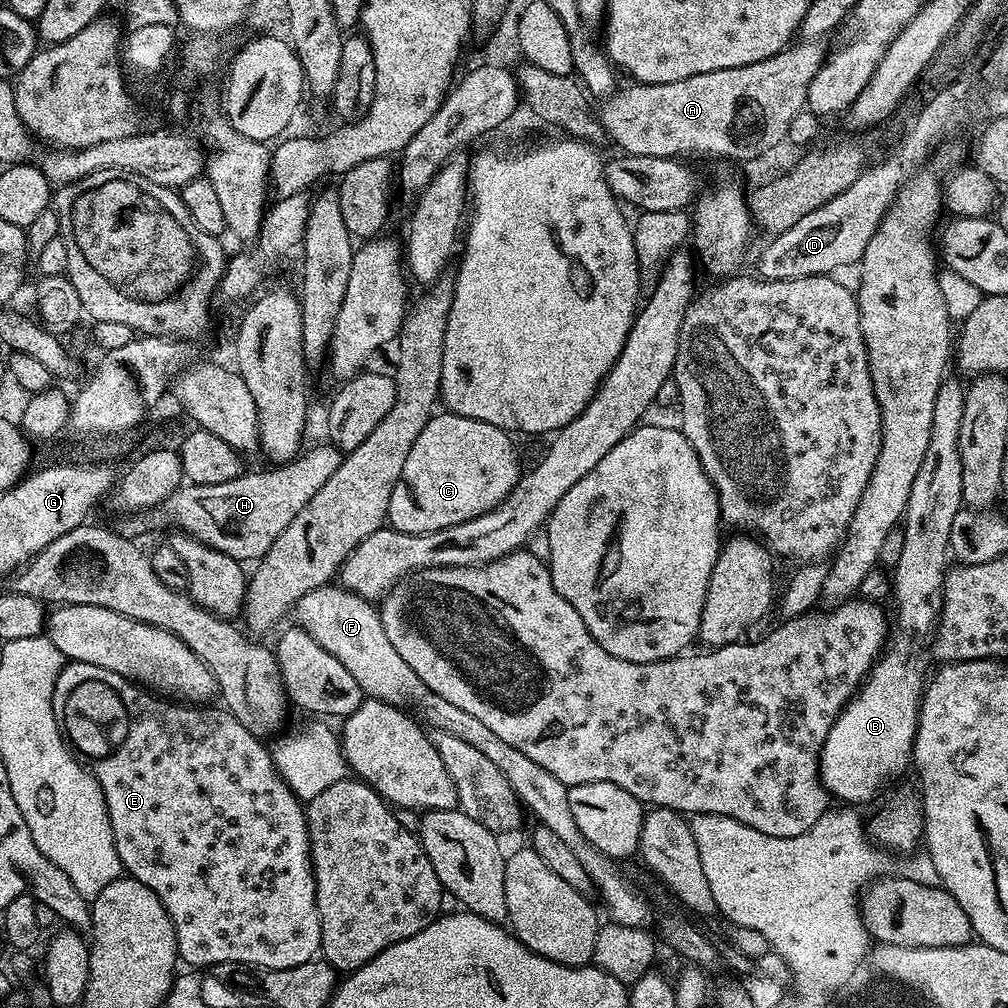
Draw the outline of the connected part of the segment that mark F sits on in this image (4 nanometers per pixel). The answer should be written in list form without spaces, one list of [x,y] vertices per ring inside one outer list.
[[[325,586],[310,590],[296,603],[294,616],[295,623],[304,628],[322,646],[322,650],[330,650],[350,674],[354,674],[354,682],[363,690],[365,697],[373,700],[385,700],[387,704],[397,706],[409,706],[420,708],[420,712],[433,724],[433,729],[454,734],[454,738],[462,738],[462,742],[467,742],[469,746],[474,746],[474,750],[482,750],[498,770],[510,782],[510,786],[516,791],[521,805],[529,813],[532,812],[537,817],[539,823],[545,824],[566,846],[570,846],[574,858],[582,862],[582,870],[592,880],[593,889],[600,891],[600,900],[608,907],[607,919],[614,924],[630,926],[631,928],[644,928],[647,920],[652,916],[652,908],[648,905],[648,900],[640,892],[632,889],[632,884],[620,872],[615,872],[613,861],[608,857],[600,855],[595,848],[592,848],[588,839],[578,830],[578,825],[574,823],[574,814],[570,811],[570,798],[568,797],[569,785],[564,784],[550,770],[538,766],[531,758],[526,758],[522,750],[514,750],[510,742],[502,742],[494,730],[490,730],[485,724],[474,718],[466,710],[459,706],[453,706],[451,702],[446,702],[438,694],[434,694],[410,666],[406,666],[406,661],[402,659],[402,654],[390,646],[390,638],[386,638],[386,626],[382,626],[382,618],[377,605],[370,600],[363,600],[358,594],[348,591],[343,586]]]

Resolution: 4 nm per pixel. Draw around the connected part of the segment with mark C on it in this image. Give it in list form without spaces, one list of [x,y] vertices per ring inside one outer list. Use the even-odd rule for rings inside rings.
[[[447,410],[441,413],[441,416],[440,413],[433,415],[422,434],[418,434],[418,442],[410,446],[406,466],[402,466],[402,478],[398,486],[394,486],[394,494],[390,494],[387,523],[399,532],[426,534],[470,522],[470,518],[478,518],[484,512],[498,507],[521,478],[520,460],[516,457],[516,448],[512,445],[511,438],[508,437],[511,435],[505,429]]]

